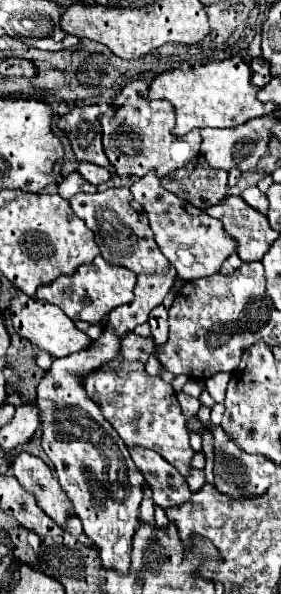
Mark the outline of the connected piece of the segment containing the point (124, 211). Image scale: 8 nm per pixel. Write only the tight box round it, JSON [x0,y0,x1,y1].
[69,186,169,274]

